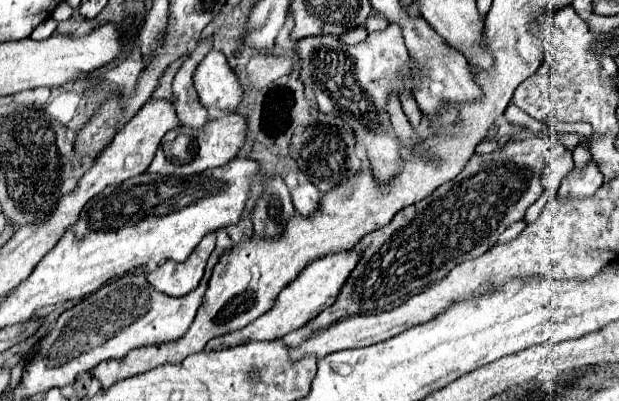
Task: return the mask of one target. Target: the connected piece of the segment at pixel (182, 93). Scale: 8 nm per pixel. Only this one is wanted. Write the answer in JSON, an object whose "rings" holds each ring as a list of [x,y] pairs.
{"rings":[[[202,40],[198,42],[198,46],[194,48],[194,52],[188,56],[188,60],[182,64],[182,68],[178,70],[178,74],[174,76],[172,82],[172,90],[174,90],[174,104],[176,104],[176,112],[178,118],[182,120],[184,126],[188,128],[198,128],[202,130],[210,118],[206,108],[202,108],[202,104],[198,104],[198,96],[194,92],[194,84],[192,84],[192,76],[196,66],[200,64],[200,60],[210,52],[210,42]]]}

